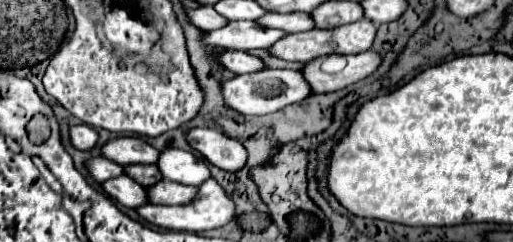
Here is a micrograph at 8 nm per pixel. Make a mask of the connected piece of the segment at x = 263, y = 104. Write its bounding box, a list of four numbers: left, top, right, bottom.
[223,69,311,115]

